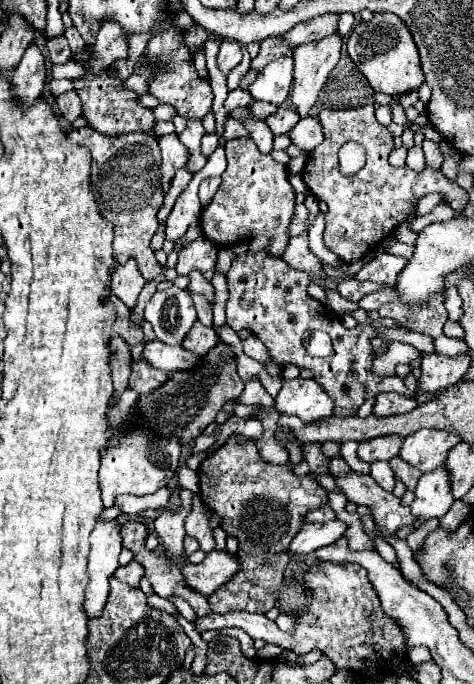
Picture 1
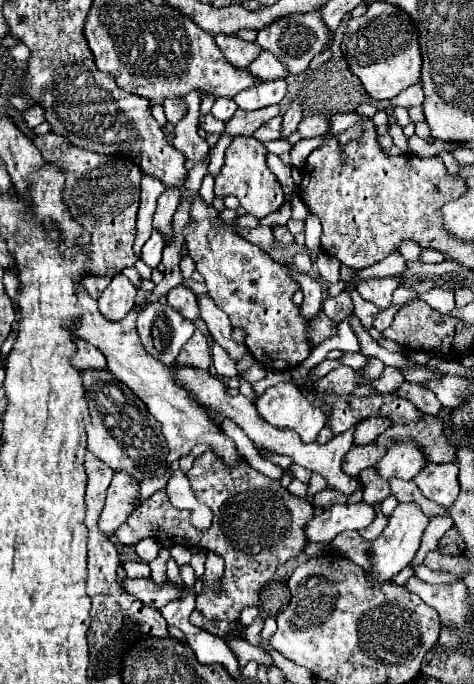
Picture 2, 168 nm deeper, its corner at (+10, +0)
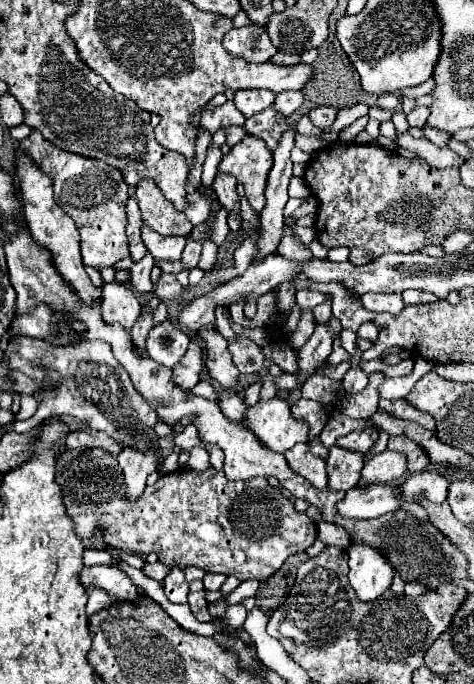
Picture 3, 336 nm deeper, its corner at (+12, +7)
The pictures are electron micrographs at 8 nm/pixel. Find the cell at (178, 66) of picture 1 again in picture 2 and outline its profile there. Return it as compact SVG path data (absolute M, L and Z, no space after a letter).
M208 114L208 116L202 118L202 128L206 130L206 134L218 134L218 136L220 136L220 134L224 132L224 126L226 126L226 124L214 120L212 114Z

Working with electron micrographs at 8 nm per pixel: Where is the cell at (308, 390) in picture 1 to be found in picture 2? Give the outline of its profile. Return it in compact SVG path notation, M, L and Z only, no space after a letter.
M282 382L268 388L256 402L256 410L260 418L280 430L296 430L302 442L314 442L326 424L324 414L314 408L306 396L302 396L294 382Z

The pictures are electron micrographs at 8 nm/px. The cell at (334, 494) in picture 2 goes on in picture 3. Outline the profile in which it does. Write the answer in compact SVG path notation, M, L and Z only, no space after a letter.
M298 443L288 453L284 453L290 469L304 479L308 479L314 487L318 489L328 489L328 473L326 473L326 463L320 457L314 457L310 453L308 443Z

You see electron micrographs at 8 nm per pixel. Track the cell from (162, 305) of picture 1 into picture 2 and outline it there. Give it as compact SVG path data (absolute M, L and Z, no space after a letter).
M160 302L148 304L138 316L138 336L148 354L164 364L174 364L182 346L194 334L194 324Z

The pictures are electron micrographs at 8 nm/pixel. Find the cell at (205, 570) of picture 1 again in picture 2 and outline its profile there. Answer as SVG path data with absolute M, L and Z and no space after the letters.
M126 578L124 582L122 582L122 586L124 586L124 590L128 592L128 594L132 594L136 600L140 600L142 604L146 604L146 606L152 606L152 608L162 608L162 606L166 606L170 600L174 600L174 598L178 598L182 592L192 592L192 588L188 588L188 586L184 586L184 588L180 588L180 586L176 586L176 584L172 584L172 582L168 582L166 586L156 586L152 580L132 580L132 578Z

